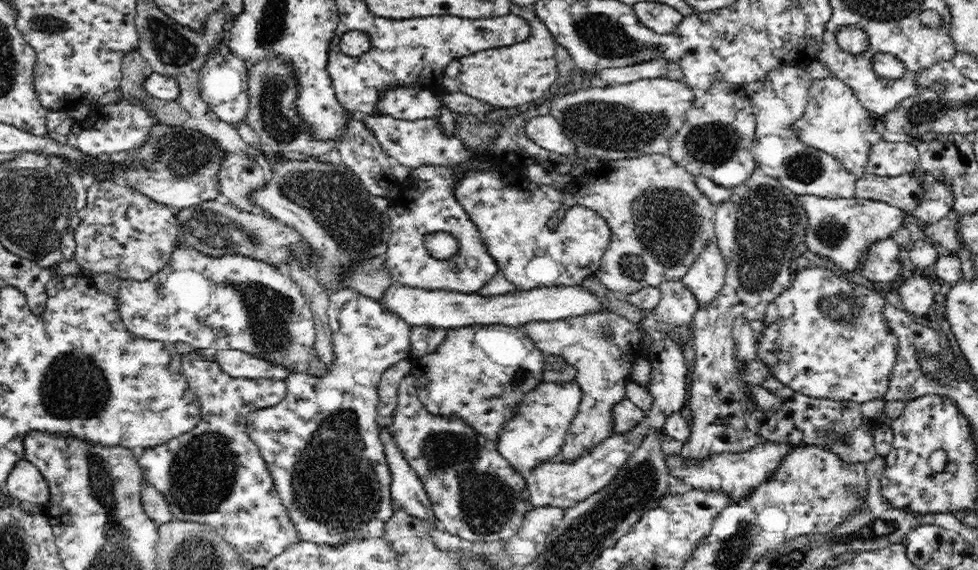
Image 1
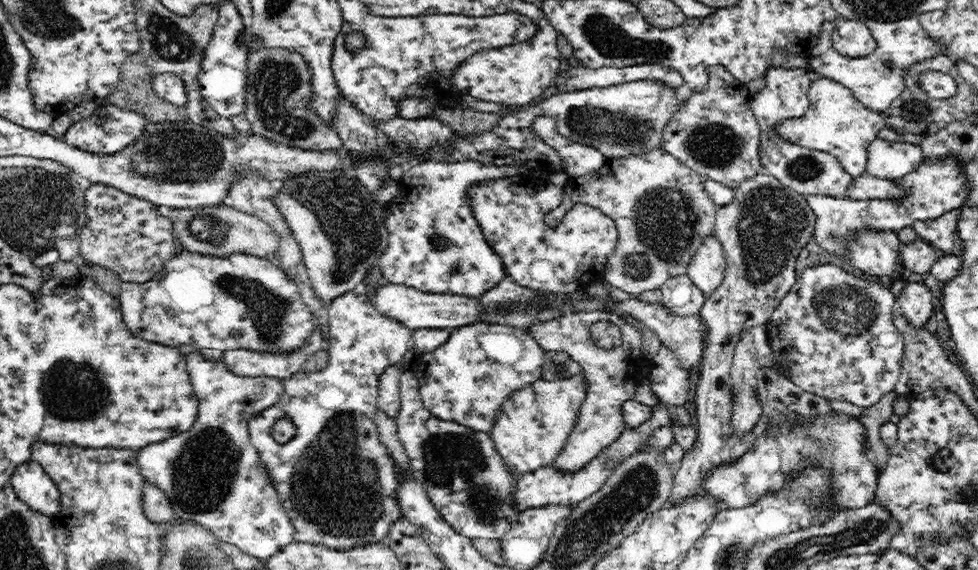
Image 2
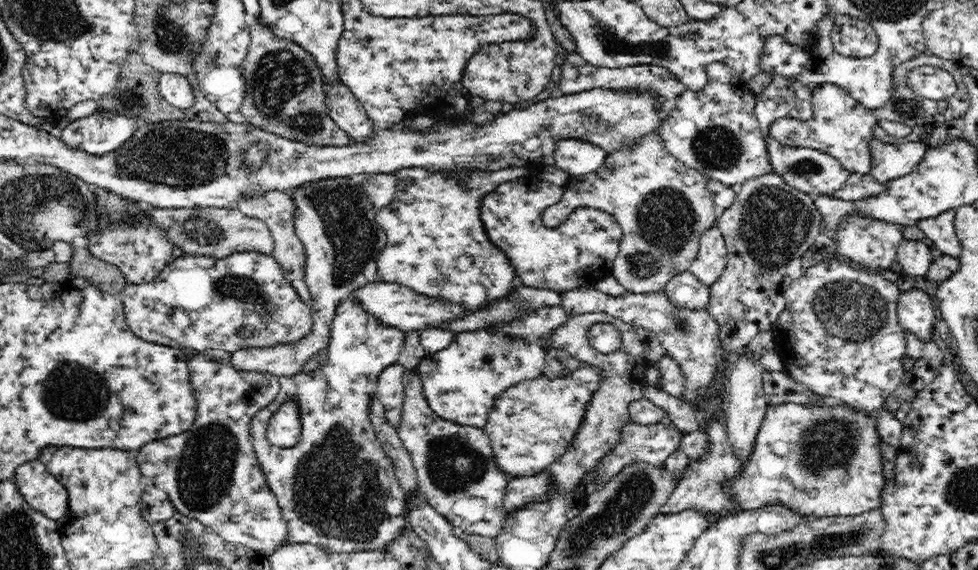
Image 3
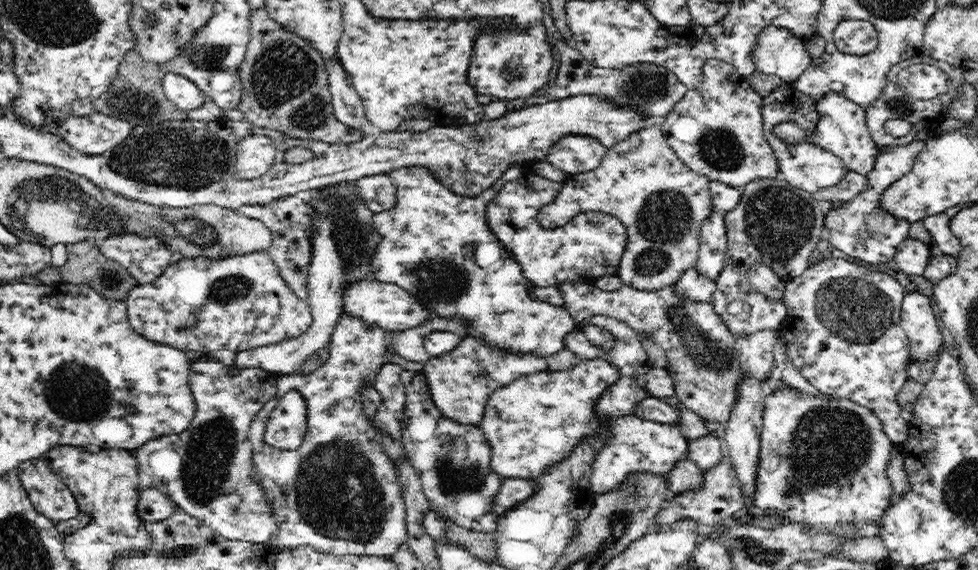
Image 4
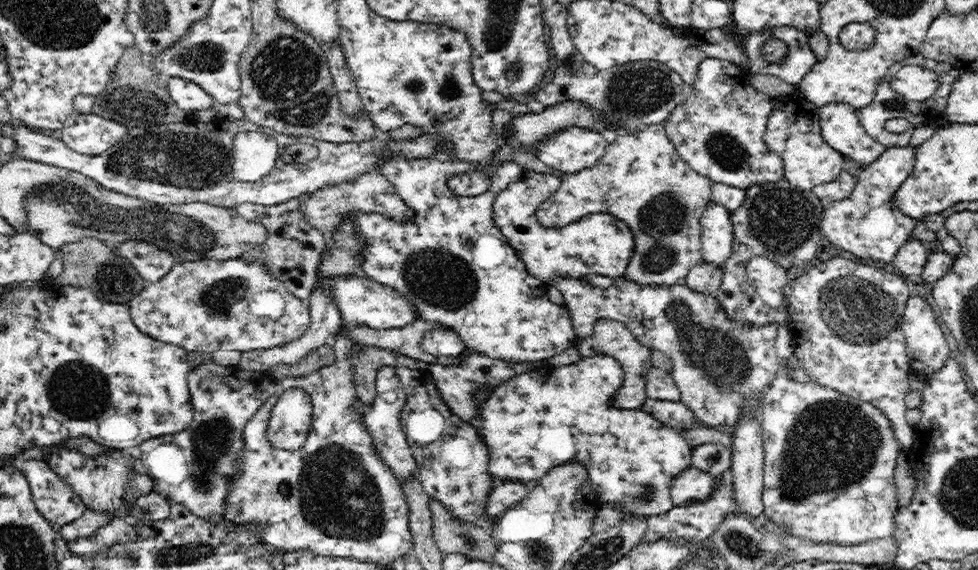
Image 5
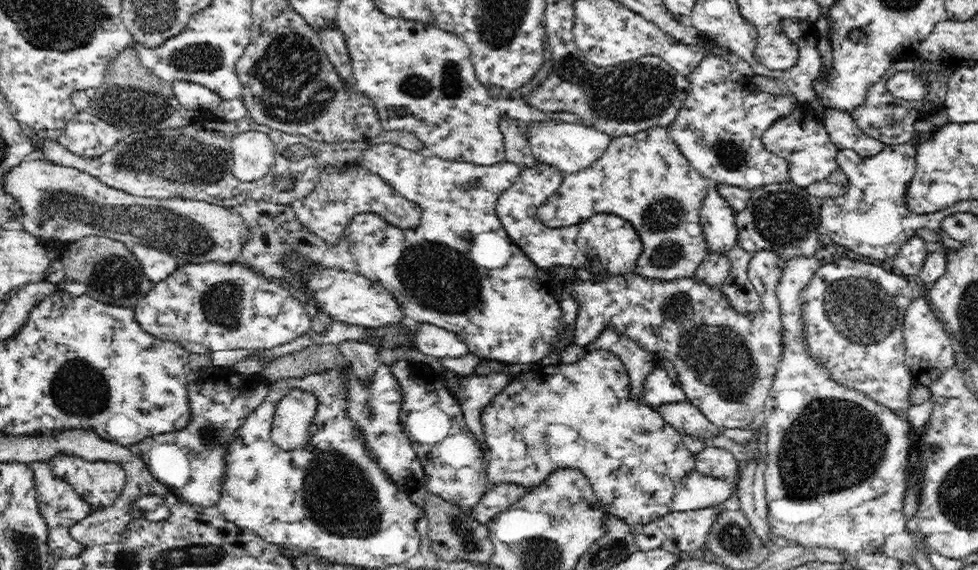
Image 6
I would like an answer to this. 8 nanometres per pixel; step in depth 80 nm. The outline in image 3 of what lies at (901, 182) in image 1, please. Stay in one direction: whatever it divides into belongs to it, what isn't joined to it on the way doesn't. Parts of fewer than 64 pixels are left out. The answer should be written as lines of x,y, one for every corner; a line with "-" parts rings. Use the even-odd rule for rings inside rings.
849,173
846,182
840,186
839,190
824,195
829,196
833,200
860,201
866,200
870,196
878,195
884,190
884,185
877,184
872,175

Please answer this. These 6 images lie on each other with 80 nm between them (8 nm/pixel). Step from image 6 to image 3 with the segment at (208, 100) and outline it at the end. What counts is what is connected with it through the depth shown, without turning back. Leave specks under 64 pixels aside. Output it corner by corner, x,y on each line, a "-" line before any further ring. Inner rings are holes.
161,73
160,92
172,106
180,110
192,108
197,101
196,86
186,75
178,73

